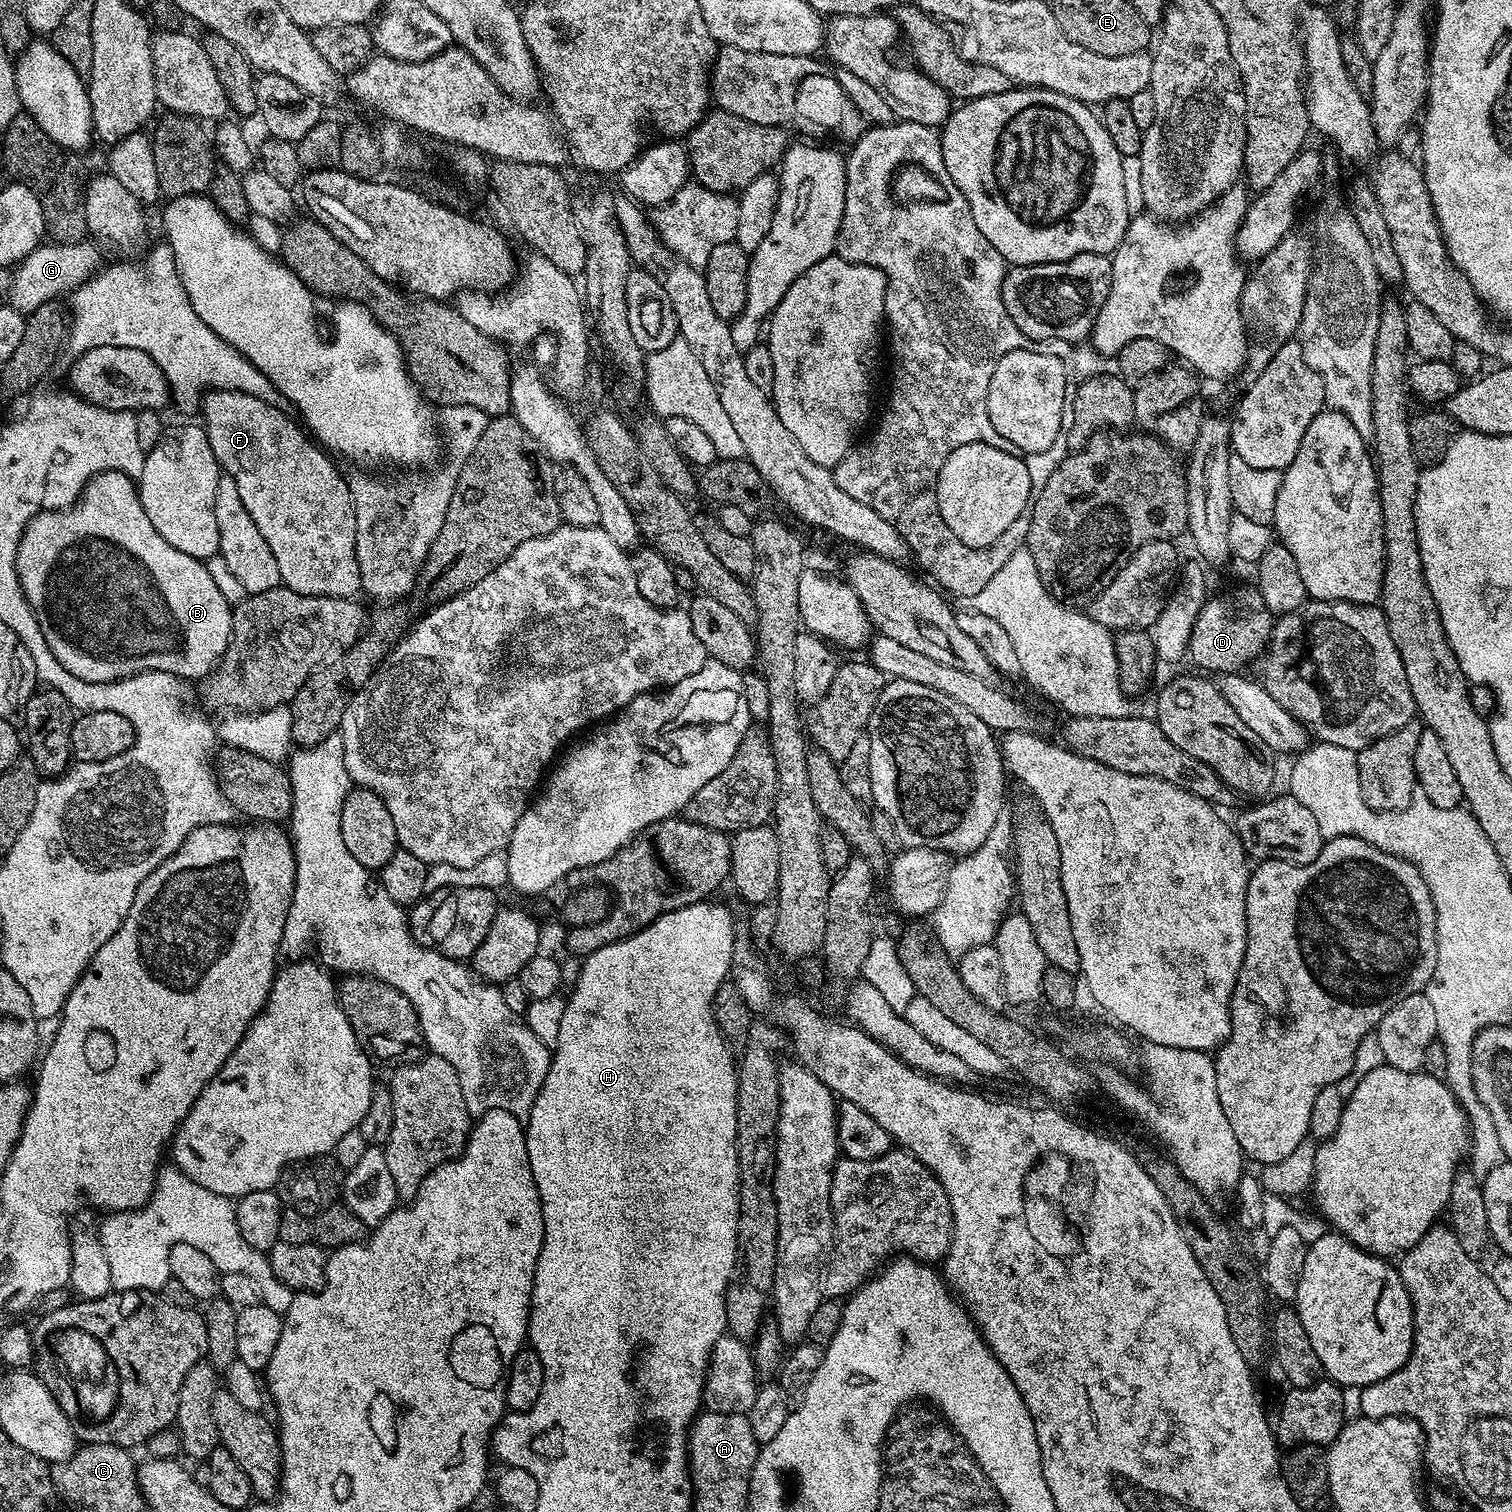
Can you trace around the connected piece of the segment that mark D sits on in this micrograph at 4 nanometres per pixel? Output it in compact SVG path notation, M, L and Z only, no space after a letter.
M1251 583L1244 584L1241 588L1232 588L1229 592L1220 592L1217 596L1216 593L1209 595L1198 614L1198 622L1194 622L1192 638L1188 643L1188 656L1200 667L1197 669L1203 670L1205 673L1239 673L1252 659L1253 663L1268 647L1273 623L1274 614L1266 606L1266 602L1262 602L1262 594Z

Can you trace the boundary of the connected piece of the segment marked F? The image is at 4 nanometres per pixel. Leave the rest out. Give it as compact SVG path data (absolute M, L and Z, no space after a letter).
M225 388L209 391L203 400L204 420L202 420L202 427L208 435L214 458L226 475L232 479L234 486L238 486L238 495L242 498L242 506L246 506L250 518L254 518L254 526L258 528L258 534L262 534L262 538L266 540L266 546L270 546L270 554L274 554L274 562L278 562L281 585L298 594L355 597L361 591L358 560L355 558L355 506L349 481L344 480L343 474L332 465L333 457L321 445L313 442L309 433L297 421L296 425L282 409L275 408L277 406L275 403L260 400L257 396L251 396L245 392L231 392Z

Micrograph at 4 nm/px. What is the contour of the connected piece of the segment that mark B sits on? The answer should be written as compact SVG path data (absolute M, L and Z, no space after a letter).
M100 472L92 477L84 486L79 500L70 508L61 508L58 512L37 512L36 517L24 528L22 538L16 551L16 573L24 591L26 602L36 615L38 626L46 638L46 646L74 674L74 678L82 678L86 682L112 684L115 680L125 680L127 676L137 676L139 672L169 672L172 677L181 681L203 681L204 677L220 663L222 654L228 649L228 639L232 633L232 609L229 597L222 594L220 587L214 582L207 563L197 557L172 548L169 542L159 536L137 492L137 481L124 472Z

